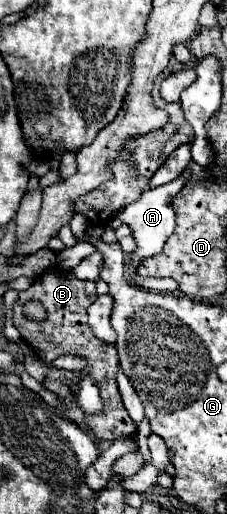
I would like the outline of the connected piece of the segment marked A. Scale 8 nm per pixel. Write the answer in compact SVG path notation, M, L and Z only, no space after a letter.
M179 177L163 187L153 187L149 191L145 191L141 195L141 199L137 199L135 203L131 203L129 207L121 209L115 214L109 221L109 226L113 229L117 229L122 224L129 225L133 229L133 237L137 241L137 249L133 253L133 261L141 261L145 257L151 257L151 255L157 255L161 253L167 237L173 233L175 229L175 211L173 211L173 197L181 191L181 187L185 185L185 177Z

